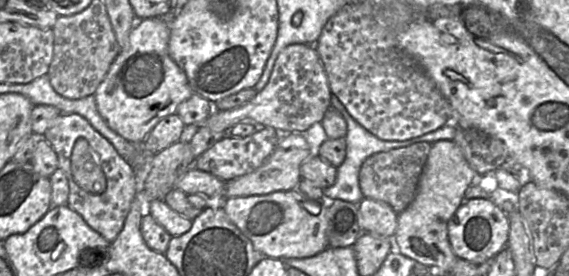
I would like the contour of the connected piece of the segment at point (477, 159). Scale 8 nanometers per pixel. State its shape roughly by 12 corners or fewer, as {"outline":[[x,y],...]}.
{"outline":[[456,126],[452,141],[478,176],[508,157],[502,141]]}

